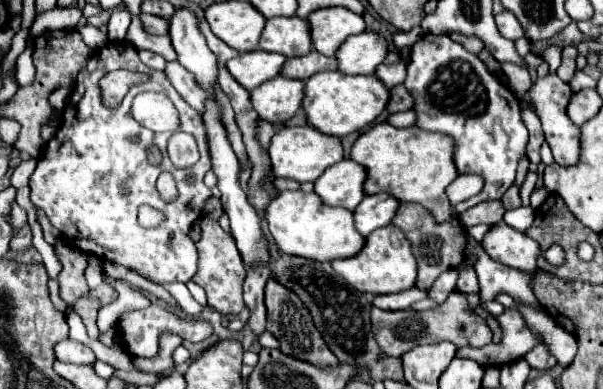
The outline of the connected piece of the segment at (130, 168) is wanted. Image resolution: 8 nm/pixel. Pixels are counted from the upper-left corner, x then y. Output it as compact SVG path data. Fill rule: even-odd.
M108 42L108 44L110 44L110 46L104 46L104 48L100 48L98 52L94 52L94 54L90 56L90 60L88 60L88 64L84 66L84 70L80 70L80 74L78 74L78 78L76 78L76 86L74 86L74 90L72 90L72 94L70 94L66 106L64 106L64 112L62 112L62 124L58 126L56 136L44 146L44 152L42 152L42 156L38 158L38 166L36 166L36 170L34 170L32 178L30 178L30 200L32 200L32 204L34 204L36 208L40 208L40 210L46 214L46 218L50 220L50 224L62 234L62 240L68 242L68 244L74 244L74 246L80 248L82 252L86 252L86 254L94 254L94 256L98 256L98 258L102 258L102 260L110 260L110 262L122 264L122 266L126 266L126 268L138 272L142 278L146 278L146 280L150 280L150 282L154 282L154 284L162 284L162 286L164 286L164 284L172 284L172 282L188 282L188 280L194 276L194 272L196 272L196 246L194 246L194 242L192 242L190 236L188 236L188 232L190 232L190 228L192 228L192 222L194 222L192 216L194 216L196 212L200 212L200 216L202 216L202 206L204 206L204 202L212 196L212 194L210 194L210 188L206 188L206 184L204 184L204 174L210 170L208 148L206 148L206 142L198 142L200 160L192 166L192 170L190 170L190 168L188 168L188 170L178 170L178 168L174 168L174 164L170 162L170 158L168 158L168 154L166 154L166 144L168 144L168 138L170 138L170 136L166 136L166 134L170 134L170 132L154 134L152 130L144 130L144 126L140 126L140 124L134 120L134 116L132 116L132 112L130 112L130 106L132 106L134 96L140 94L140 92L162 92L162 94L166 94L166 96L176 104L176 108L178 108L178 112L180 112L180 124L202 124L200 112L196 112L192 106L188 106L188 102L184 102L184 100L180 98L180 94L174 90L174 86L166 80L166 74L164 74L164 72L156 72L156 70L150 70L148 66L144 66L144 64L138 60L138 52L136 52L136 48L134 48L132 44L128 44L128 42ZM120 68L124 68L124 70L132 70L132 72L148 74L148 80L146 80L146 82L140 82L140 84L134 84L134 86L128 90L128 94L124 96L122 104L118 104L116 108L110 108L110 106L106 106L104 100L102 100L100 80L102 80L108 72L112 72L112 70L120 70ZM136 134L140 136L142 142L138 142L138 144L130 144L130 142L126 142L128 138L132 138L132 136L136 136ZM112 136L122 136L122 138L120 138L120 142L112 142ZM150 146L160 148L160 152L162 152L162 162L160 162L160 164L150 164L150 162L148 162L148 148L150 148ZM162 172L170 172L170 174L174 174L174 178L176 178L176 182L178 182L178 186L180 186L180 198L178 198L176 202L164 202L164 200L160 198L158 190L156 190L156 180L158 180L158 176L160 176ZM192 174L196 174L196 178L194 178L194 182L190 184L188 178L190 178ZM142 204L148 204L148 206L154 206L154 208L162 210L164 216L166 216L166 222L160 224L158 228L142 228L142 226L138 224L138 218L136 218L136 214L138 214L138 206L142 206Z

